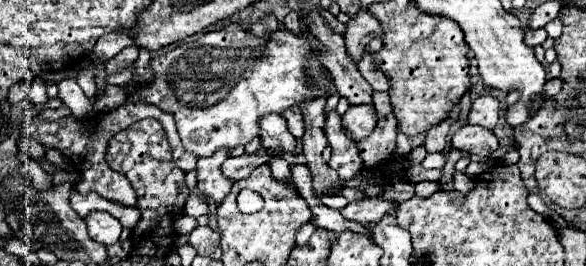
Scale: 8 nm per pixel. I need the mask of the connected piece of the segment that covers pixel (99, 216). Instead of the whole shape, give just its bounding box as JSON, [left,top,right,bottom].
[85,213,121,245]

